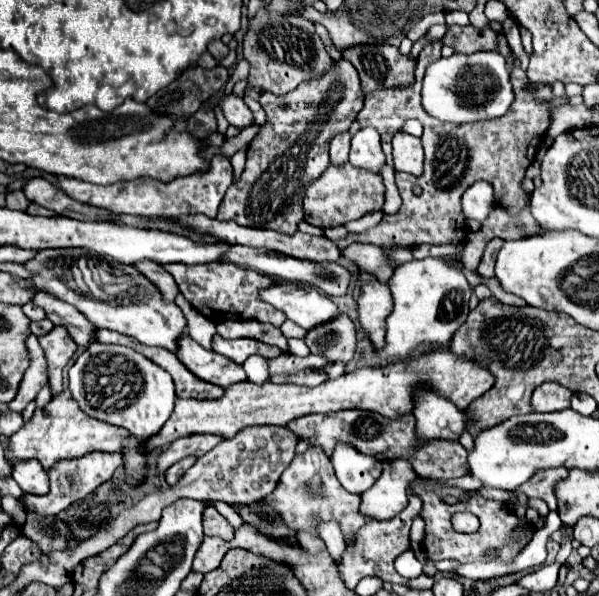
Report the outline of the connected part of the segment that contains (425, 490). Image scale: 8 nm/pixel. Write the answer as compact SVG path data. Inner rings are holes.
M423 481L423 483L415 483L415 485L413 485L413 487L411 487L411 491L413 491L413 495L417 495L417 497L419 497L419 499L421 499L421 501L423 501L423 509L421 509L421 517L423 517L423 521L425 521L425 539L423 539L423 553L425 553L425 555L427 555L427 557L429 557L429 559L435 559L435 561L439 561L439 559L457 559L457 561L459 561L459 563L467 563L467 561L471 561L471 559L481 559L481 557L483 557L483 555L487 555L487 553L489 553L489 551L493 551L493 559L503 559L503 561L513 561L513 557L515 557L515 555L517 555L517 553L519 553L519 551L521 551L521 549L523 549L523 547L525 547L525 545L527 545L527 543L529 543L529 541L531 541L531 537L533 537L533 527L531 527L531 525L527 525L527 523L525 523L525 521L521 521L521 519L519 519L519 517L517 517L517 515L515 515L515 513L513 513L513 509L511 509L511 505L509 505L509 503L499 503L499 501L493 501L493 499L485 499L485 497L481 497L481 495L467 495L467 491L463 491L463 489L459 489L459 487L447 487L447 485L439 485L439 483L437 483L437 481ZM443 495L455 495L455 497L457 497L457 505L447 505L447 503L443 503L443 501L441 501L441 497L443 497ZM457 511L469 511L469 513L473 513L473 515L477 515L477 517L479 517L479 523L481 523L481 525L479 525L479 529L477 529L477 531L475 531L475 533L471 533L471 535L467 535L467 533L457 533L457 531L455 531L455 529L453 529L453 527L451 527L451 517L453 517L453 513L457 513ZM521 523L525 523L525 527L527 527L527 533L525 533L525 537L515 537L515 535L513 535L513 531L515 531L515 529L517 529L517 527L519 527L519 525L521 525Z

